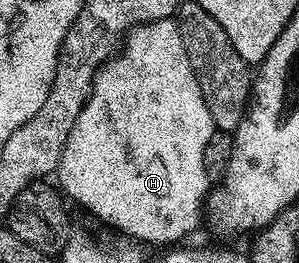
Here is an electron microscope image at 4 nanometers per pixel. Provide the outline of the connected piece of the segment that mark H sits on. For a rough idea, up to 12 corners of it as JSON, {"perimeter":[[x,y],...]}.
{"perimeter":[[178,23],[95,75],[58,187],[144,245],[201,224],[216,130]]}

